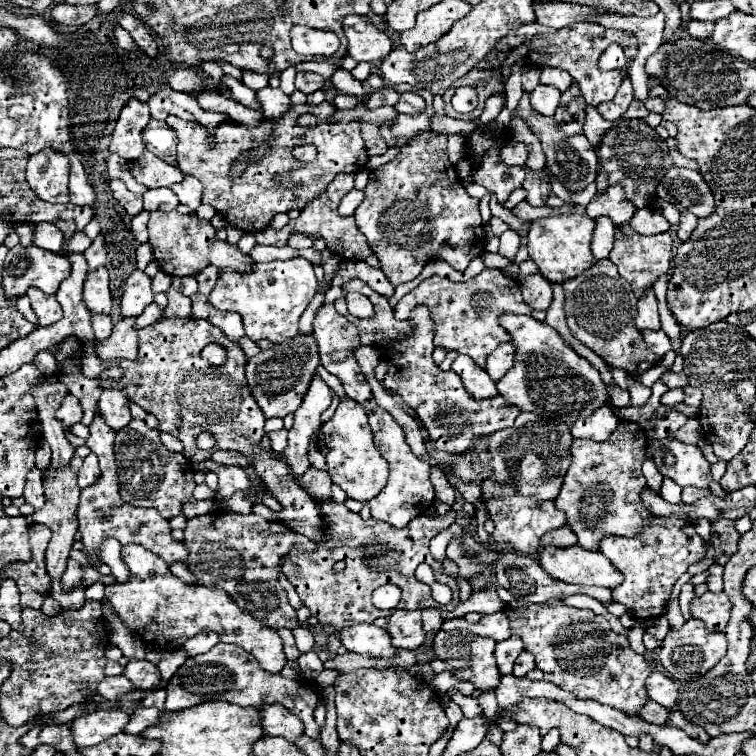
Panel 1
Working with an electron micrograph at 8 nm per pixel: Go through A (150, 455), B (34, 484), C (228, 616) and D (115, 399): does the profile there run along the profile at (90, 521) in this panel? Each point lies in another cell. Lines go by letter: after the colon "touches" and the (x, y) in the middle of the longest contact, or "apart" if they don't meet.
A: touches (118, 486)
B: apart
C: touches (148, 550)
D: touches (105, 422)

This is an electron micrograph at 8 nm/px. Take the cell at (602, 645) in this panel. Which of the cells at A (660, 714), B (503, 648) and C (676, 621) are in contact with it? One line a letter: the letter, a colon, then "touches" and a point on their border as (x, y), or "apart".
A: touches (642, 707)
B: touches (520, 638)
C: apart

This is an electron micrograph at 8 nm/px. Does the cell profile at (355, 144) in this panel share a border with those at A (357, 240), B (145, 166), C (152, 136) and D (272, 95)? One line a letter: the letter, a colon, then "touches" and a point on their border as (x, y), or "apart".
A: touches (327, 186)
B: touches (180, 169)
C: touches (177, 141)
D: touches (279, 115)

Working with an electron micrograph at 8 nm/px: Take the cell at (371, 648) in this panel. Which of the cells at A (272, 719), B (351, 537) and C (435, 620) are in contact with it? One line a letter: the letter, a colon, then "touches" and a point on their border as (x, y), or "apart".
A: apart
B: touches (355, 624)
C: apart

